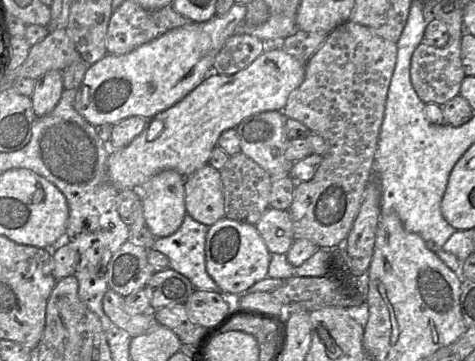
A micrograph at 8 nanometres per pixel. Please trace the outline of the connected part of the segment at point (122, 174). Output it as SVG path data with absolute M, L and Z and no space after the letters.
M273 47L247 68L233 75L212 72L181 101L149 118L144 130L129 145L111 150L107 170L113 186L118 191L141 188L164 170L175 170L183 177L190 177L208 164L224 131L236 128L251 115L265 111L282 111L290 93L304 80L305 63L282 48Z

